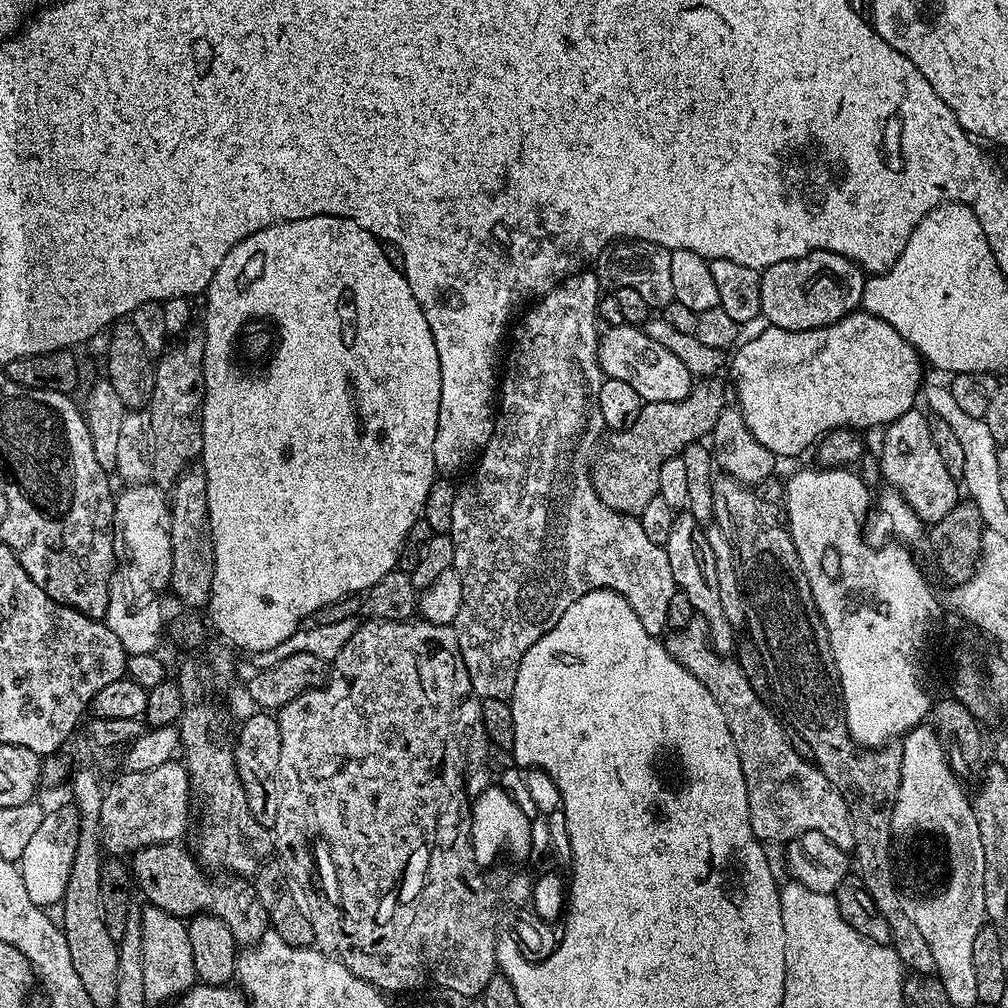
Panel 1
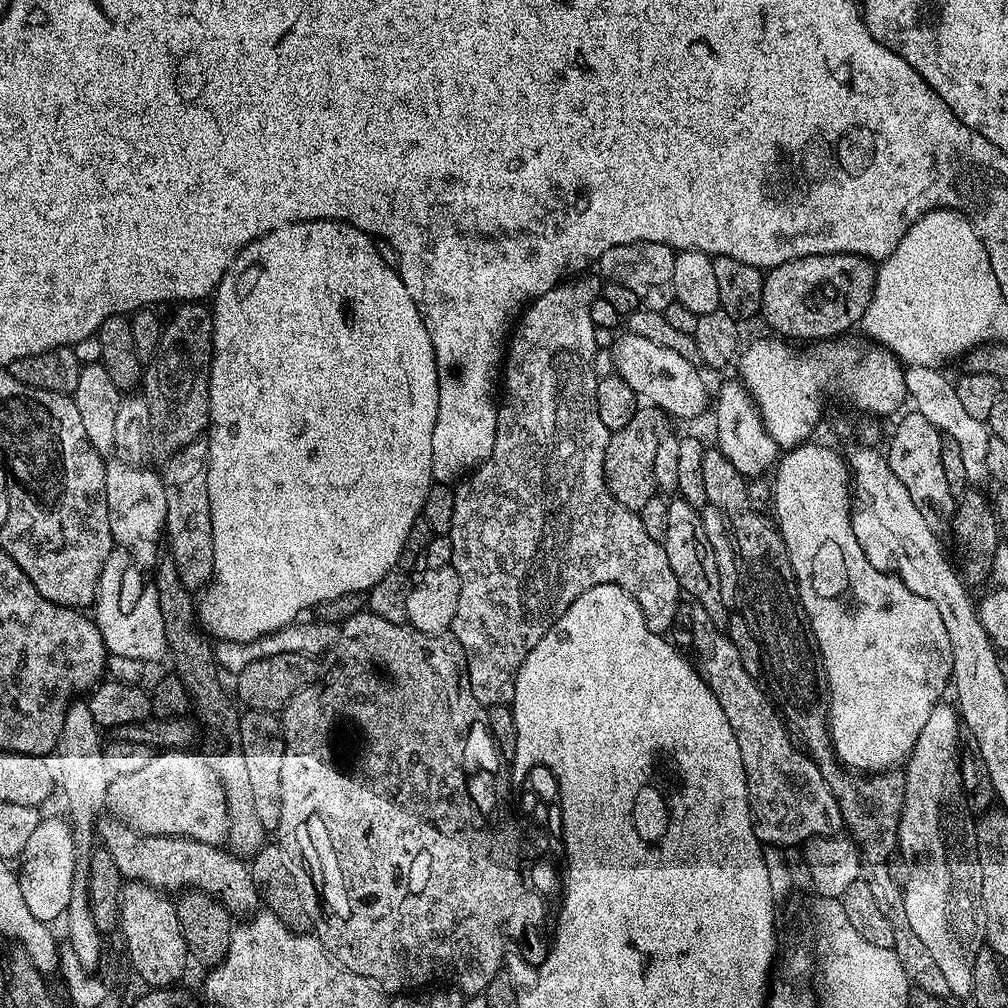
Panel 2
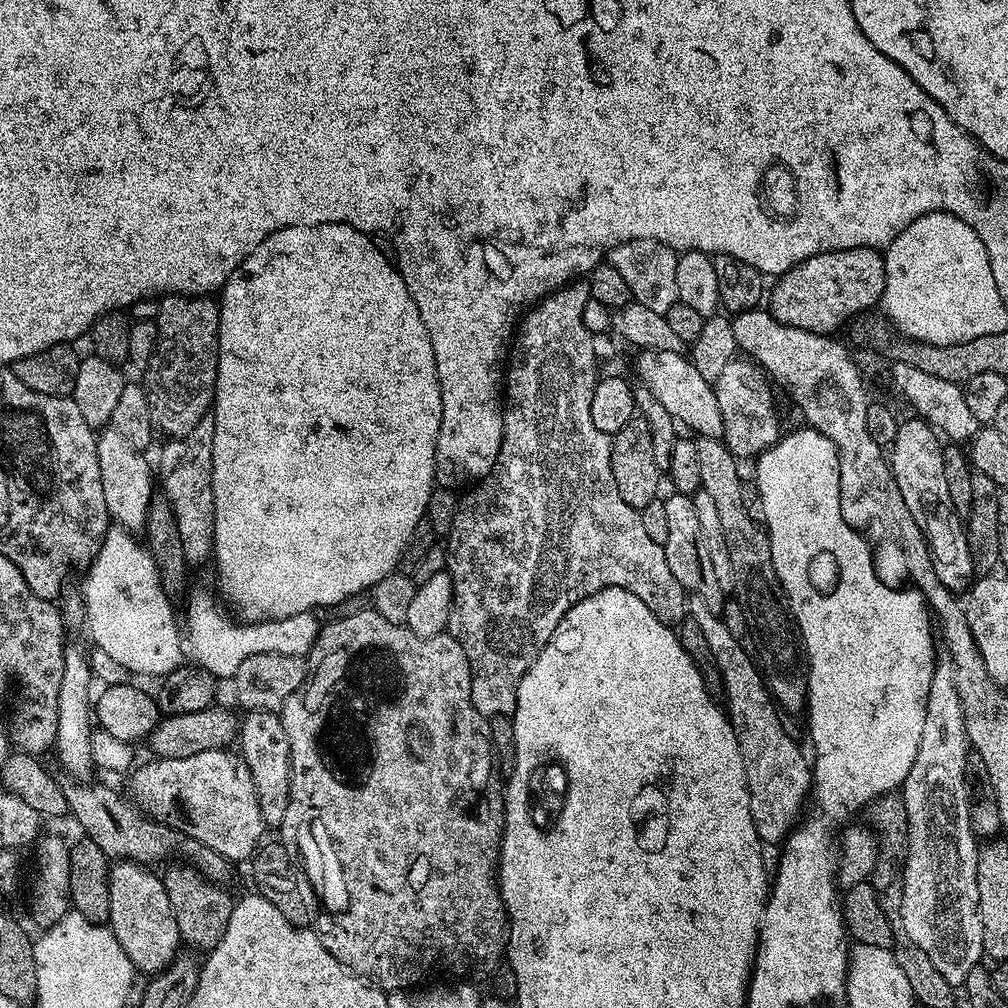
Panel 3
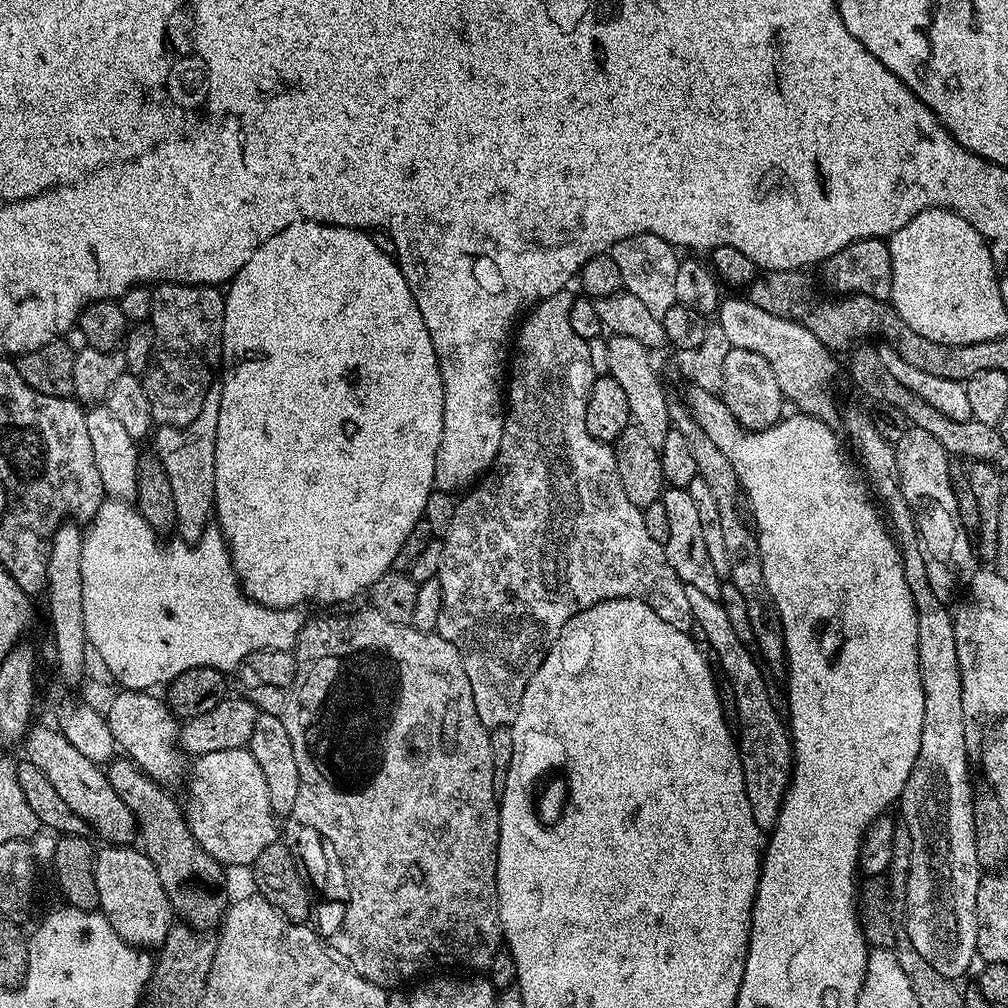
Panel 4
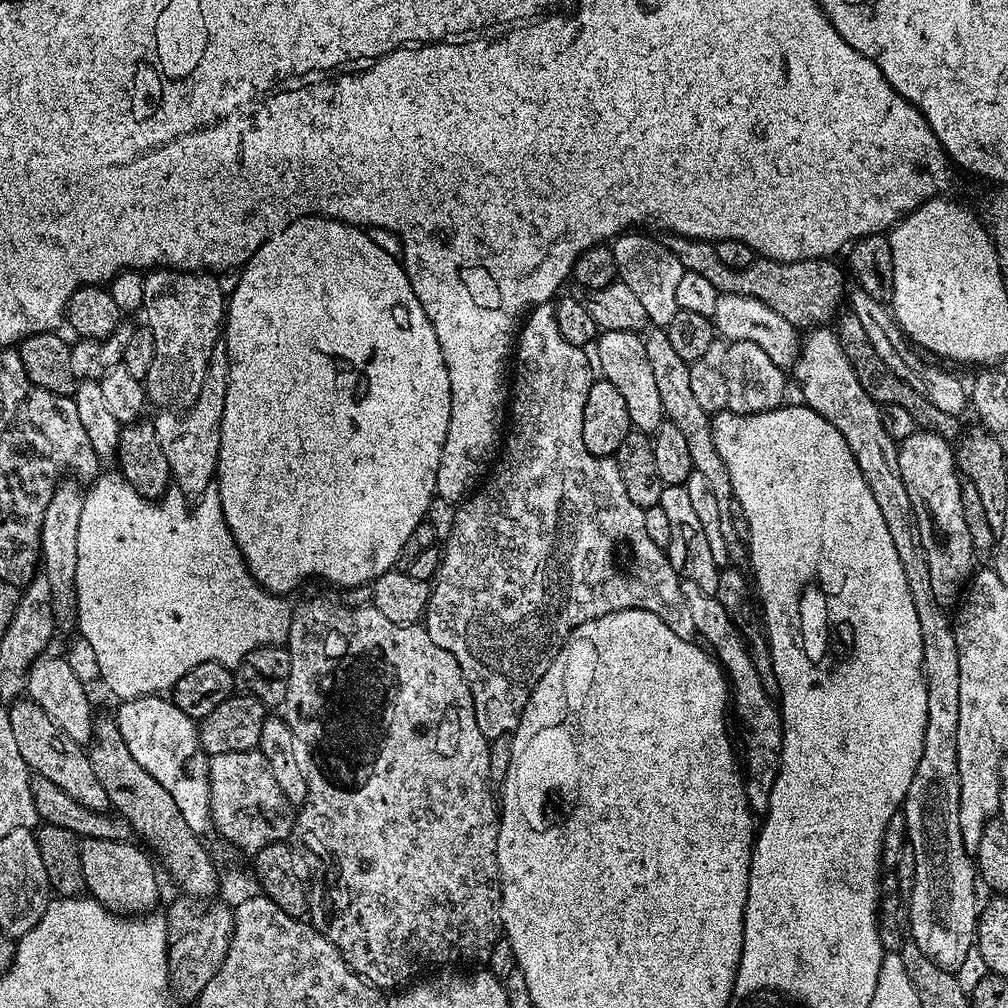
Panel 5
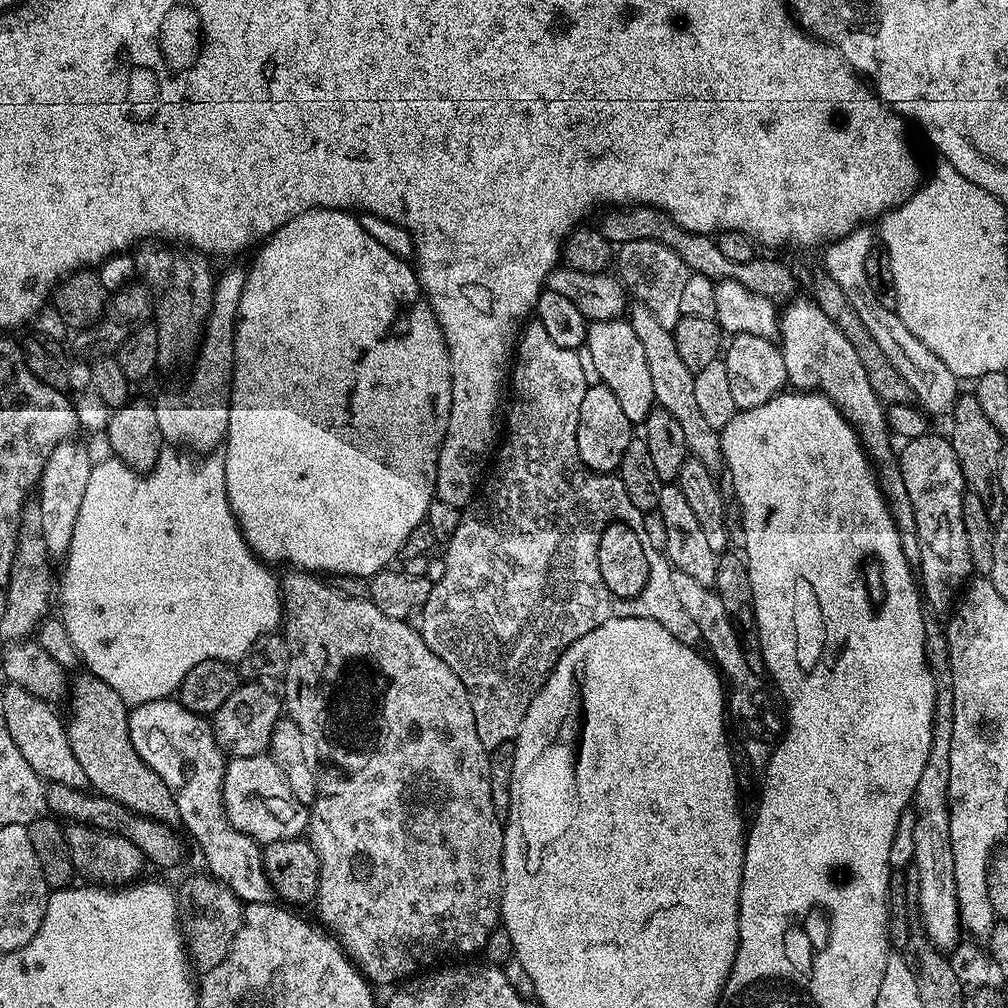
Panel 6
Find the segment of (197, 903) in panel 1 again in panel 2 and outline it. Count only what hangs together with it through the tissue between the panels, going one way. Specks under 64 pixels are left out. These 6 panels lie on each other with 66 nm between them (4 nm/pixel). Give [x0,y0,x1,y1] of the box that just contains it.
[96,814,262,918]

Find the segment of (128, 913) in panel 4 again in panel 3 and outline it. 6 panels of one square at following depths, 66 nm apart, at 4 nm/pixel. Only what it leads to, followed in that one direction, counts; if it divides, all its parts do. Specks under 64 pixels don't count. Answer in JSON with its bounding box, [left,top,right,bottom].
[107,860,182,974]

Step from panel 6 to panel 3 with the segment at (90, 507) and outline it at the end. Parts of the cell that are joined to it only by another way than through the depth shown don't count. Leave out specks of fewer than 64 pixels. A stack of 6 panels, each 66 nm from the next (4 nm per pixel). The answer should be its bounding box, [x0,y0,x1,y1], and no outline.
[84,527,322,678]

